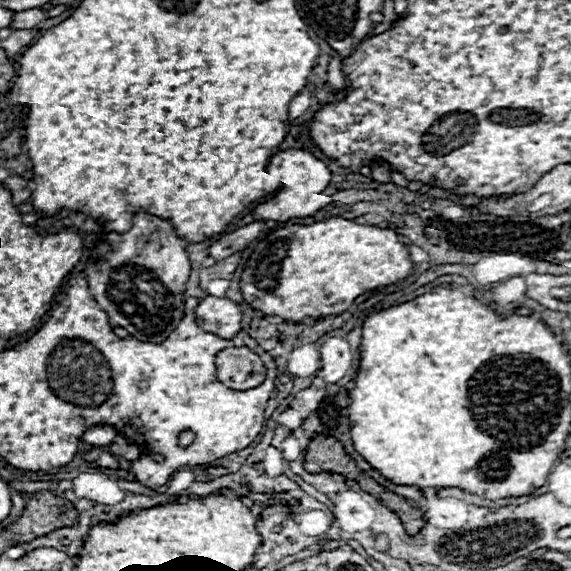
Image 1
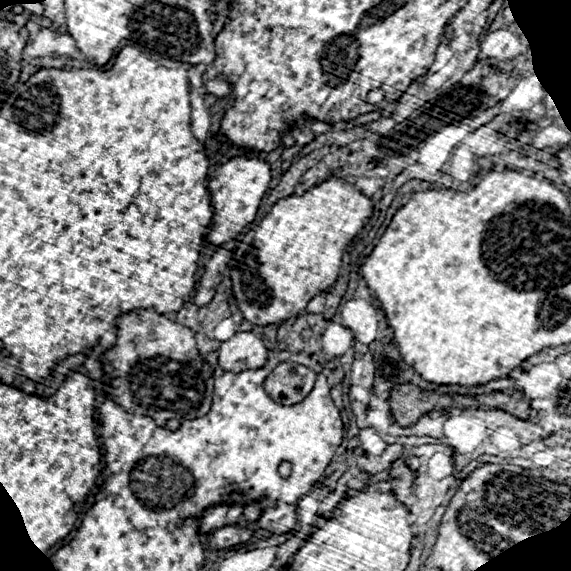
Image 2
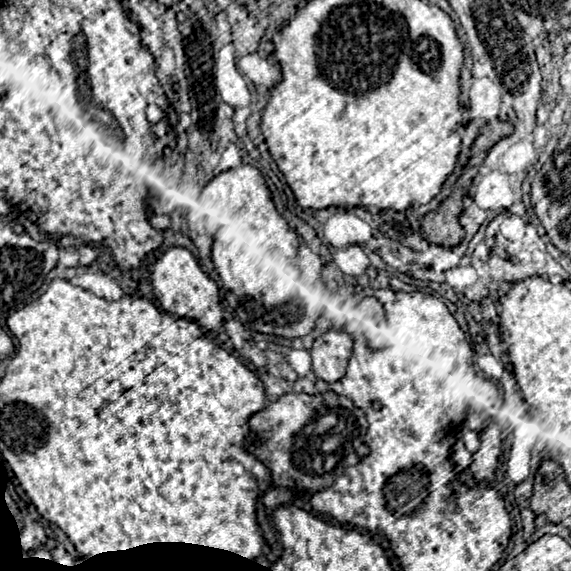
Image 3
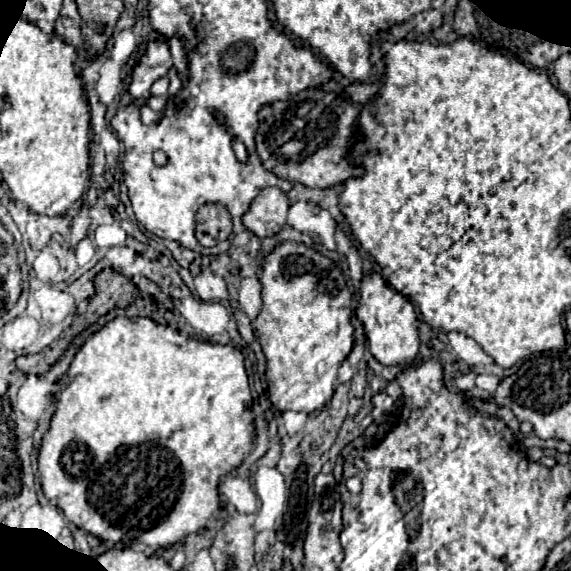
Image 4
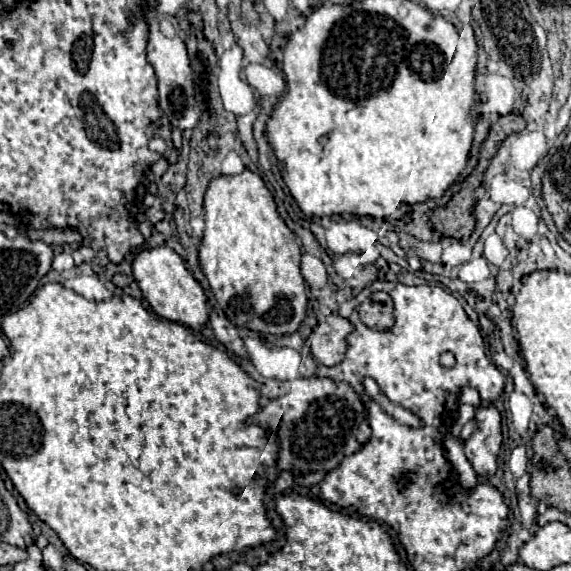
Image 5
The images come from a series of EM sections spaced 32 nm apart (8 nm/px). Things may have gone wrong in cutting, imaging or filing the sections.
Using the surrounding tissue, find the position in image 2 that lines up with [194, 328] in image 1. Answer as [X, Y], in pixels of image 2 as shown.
[227, 378]

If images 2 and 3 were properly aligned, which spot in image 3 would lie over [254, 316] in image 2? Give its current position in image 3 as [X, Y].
[304, 331]

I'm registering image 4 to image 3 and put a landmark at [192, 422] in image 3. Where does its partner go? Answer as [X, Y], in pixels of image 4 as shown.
[420, 188]

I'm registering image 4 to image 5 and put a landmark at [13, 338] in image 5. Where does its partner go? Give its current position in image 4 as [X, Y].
[555, 325]

